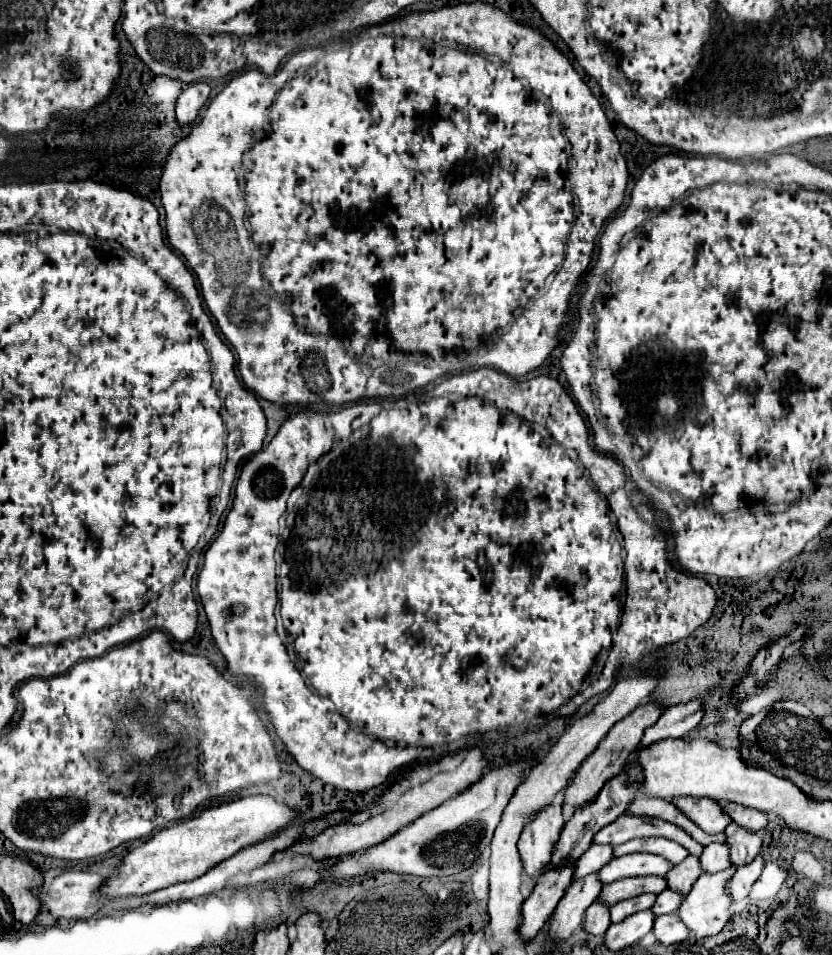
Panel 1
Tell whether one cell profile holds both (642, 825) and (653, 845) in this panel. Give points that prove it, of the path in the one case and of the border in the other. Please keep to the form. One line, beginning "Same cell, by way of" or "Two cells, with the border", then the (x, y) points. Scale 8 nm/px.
Two cells, with the border (614, 846), (635, 840), (636, 838), (662, 837), (679, 842), (688, 850), (689, 854)

